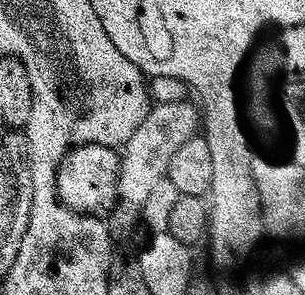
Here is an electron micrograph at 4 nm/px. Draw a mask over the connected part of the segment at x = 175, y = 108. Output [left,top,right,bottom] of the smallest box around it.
[107,97,198,235]

